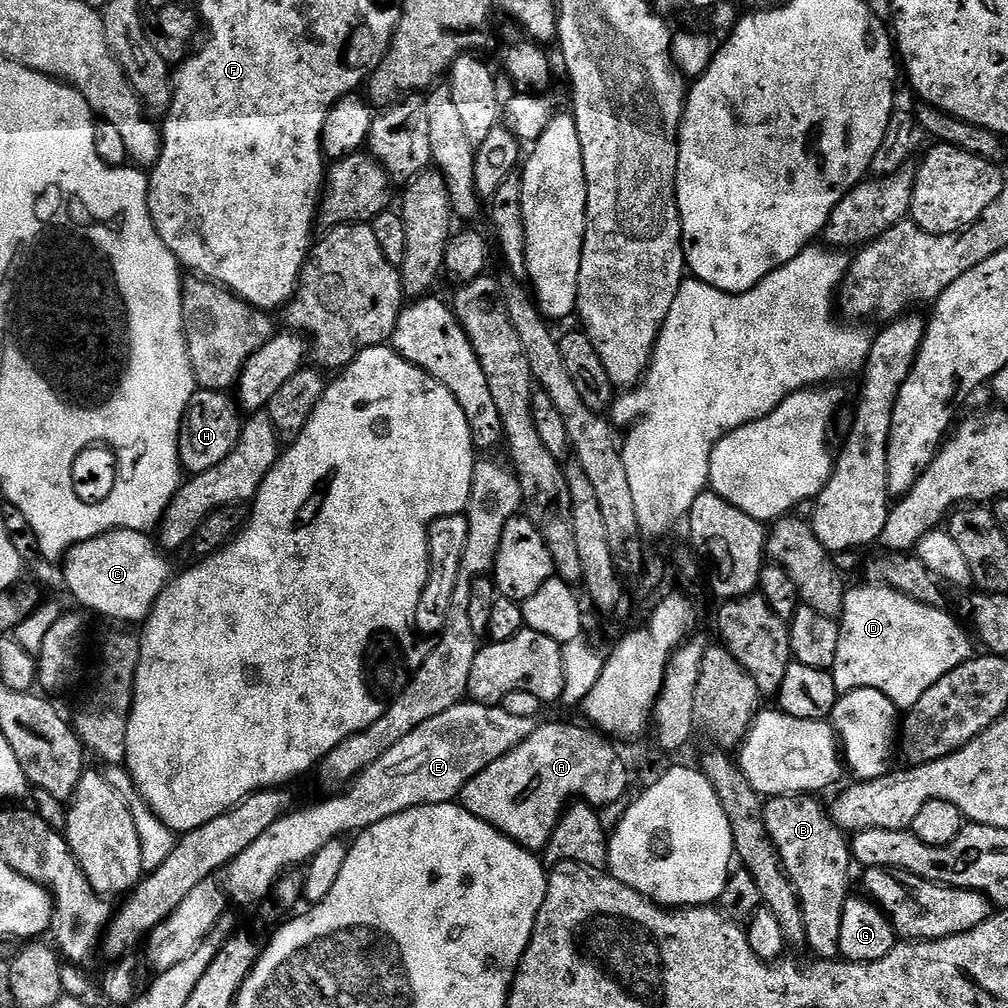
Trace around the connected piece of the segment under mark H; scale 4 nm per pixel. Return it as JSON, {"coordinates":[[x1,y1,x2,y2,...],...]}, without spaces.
{"coordinates":[[200,388,190,398,184,420,180,424,178,450,181,469,185,473,195,474,210,470,210,466,218,466,222,458,236,449,241,427,241,409,228,392,211,392,208,388]]}

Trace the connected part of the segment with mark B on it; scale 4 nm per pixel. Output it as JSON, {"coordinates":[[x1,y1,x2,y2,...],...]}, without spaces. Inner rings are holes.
{"coordinates":[[797,794,795,796,774,796,771,797,764,805,764,821,766,822,766,830,770,834,770,838,774,842,774,846,778,854,780,855,780,861,784,867,784,872,790,878,790,882,794,886,794,890,798,896,798,902,802,906,802,918,806,922,806,938,808,943,806,945,807,951,812,951,811,954,815,959,818,960,835,960,840,956,840,935,842,934,842,910,846,906,848,897,850,895,850,889,848,889,848,883,852,880,851,868,854,868,854,861,852,858,852,849,850,847,849,837,846,835,844,829,838,827,832,821,829,809,824,808,819,804,817,797,812,794]]}

